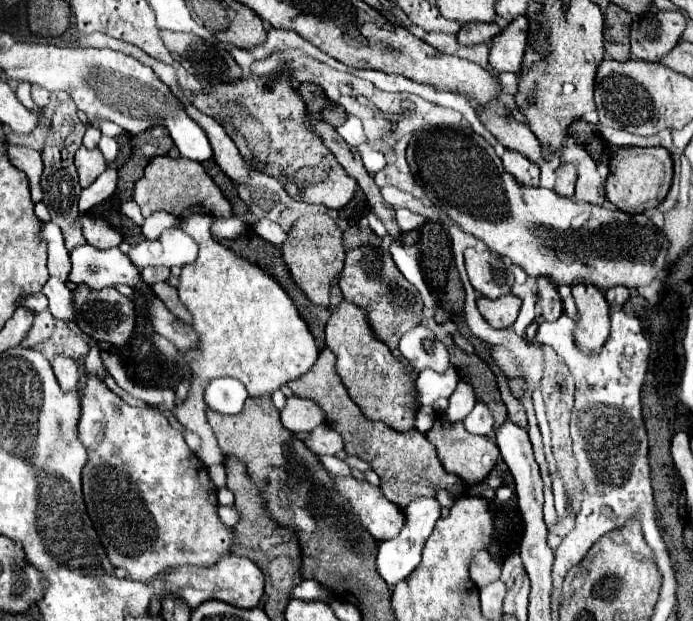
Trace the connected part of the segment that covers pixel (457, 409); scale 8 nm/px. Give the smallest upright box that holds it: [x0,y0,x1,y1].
[446,381,476,423]

